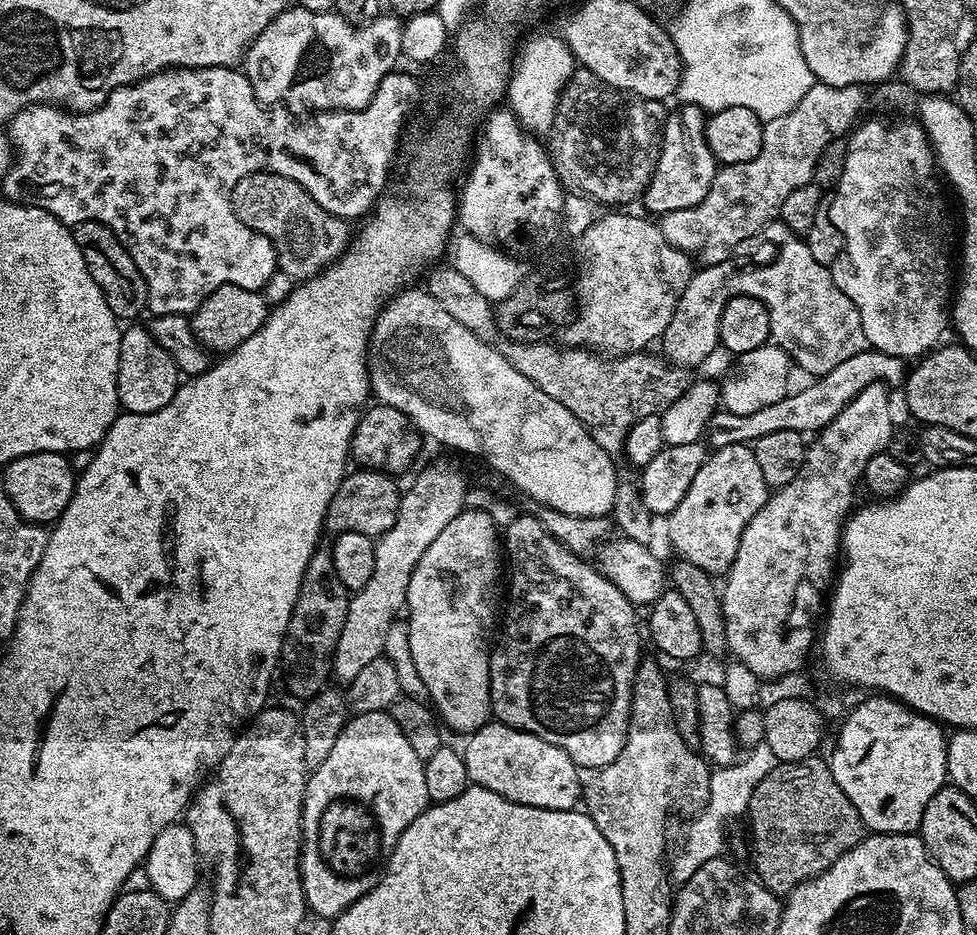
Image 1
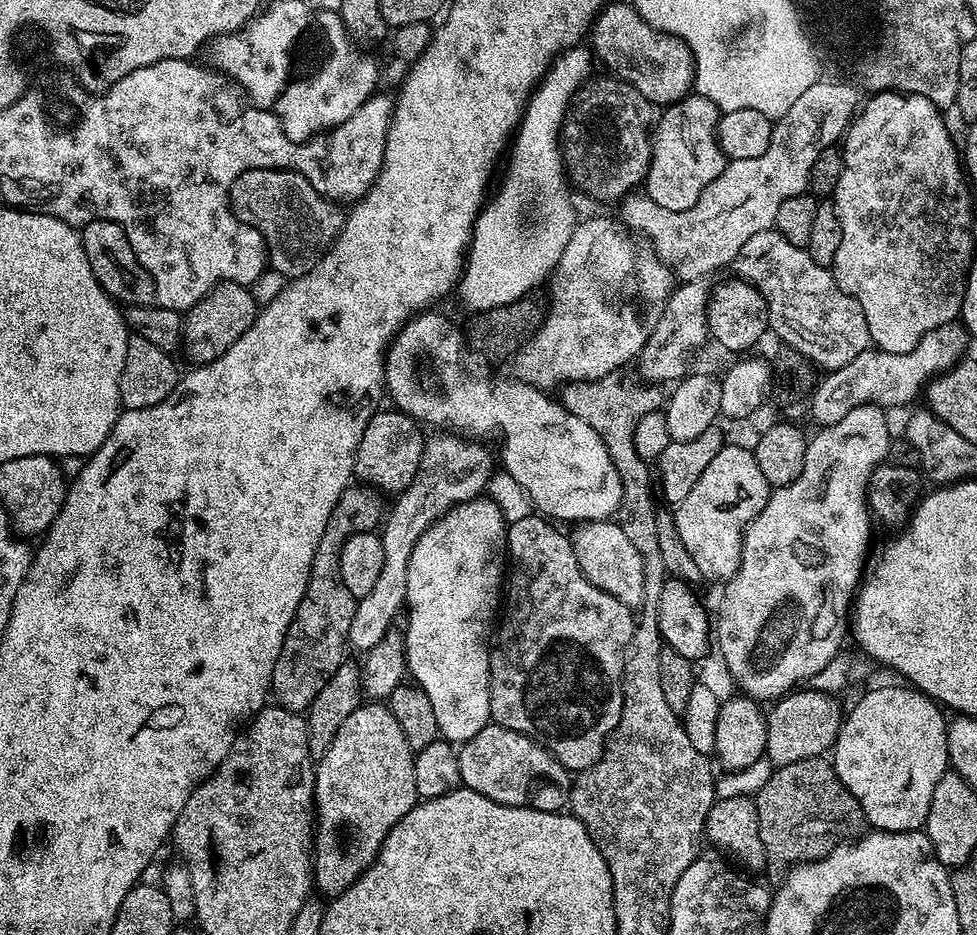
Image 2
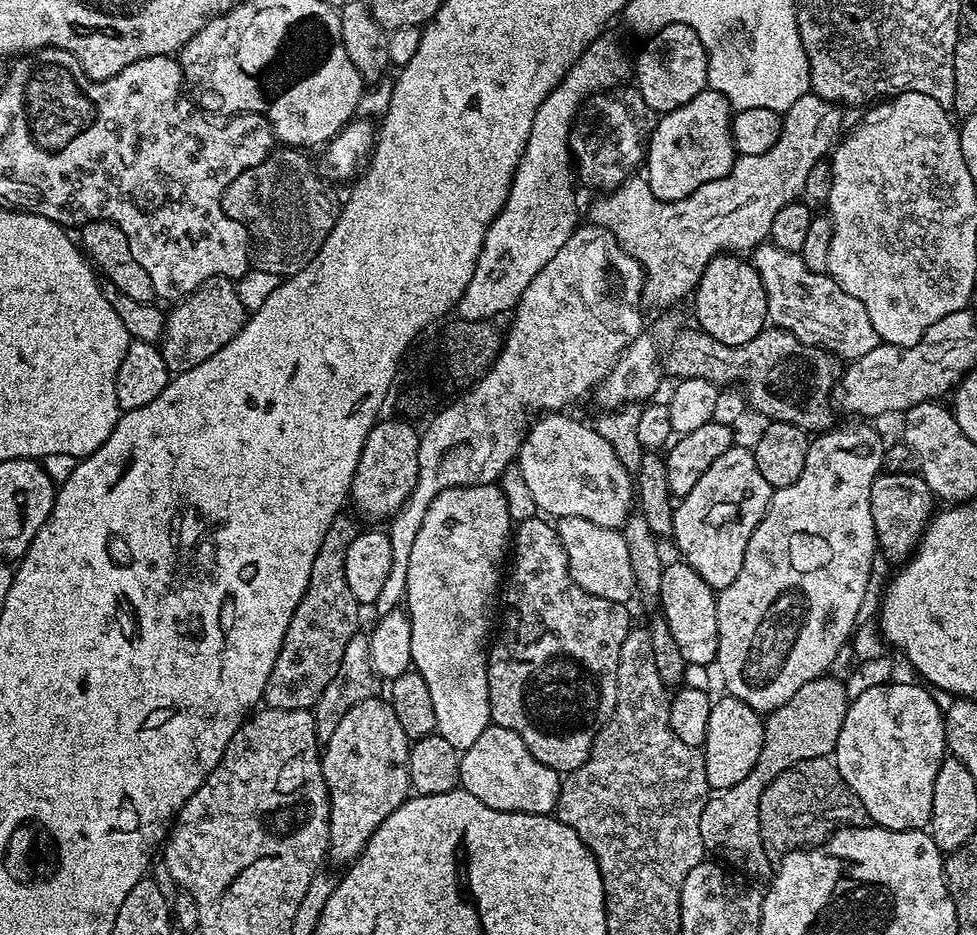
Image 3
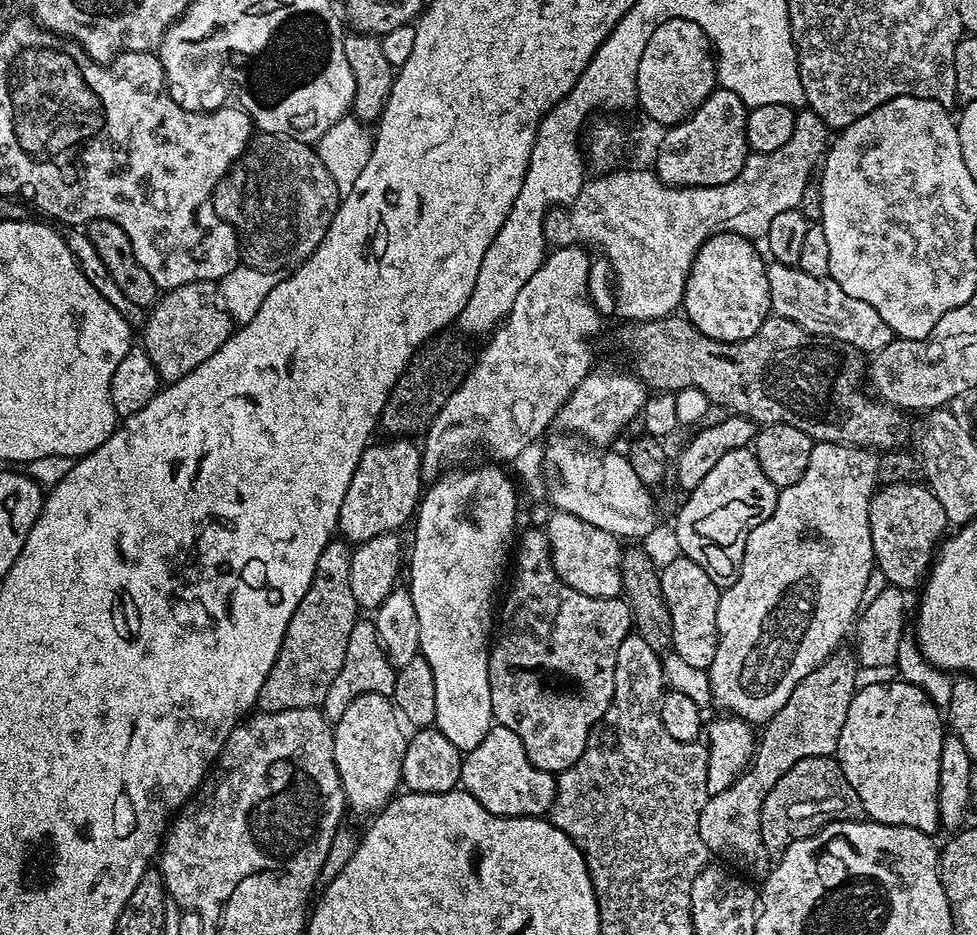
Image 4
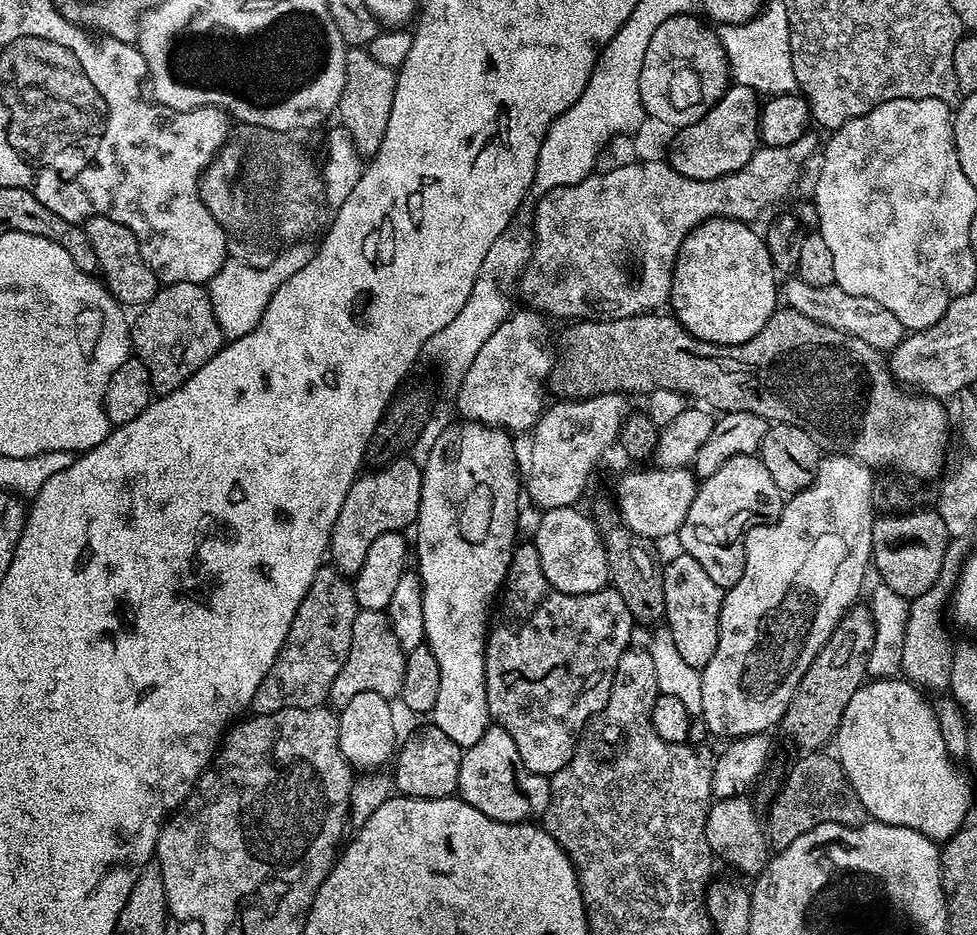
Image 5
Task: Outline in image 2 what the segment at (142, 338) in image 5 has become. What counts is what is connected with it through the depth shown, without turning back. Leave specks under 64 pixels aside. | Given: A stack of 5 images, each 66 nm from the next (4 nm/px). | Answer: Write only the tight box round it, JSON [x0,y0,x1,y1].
[182,280,258,365]

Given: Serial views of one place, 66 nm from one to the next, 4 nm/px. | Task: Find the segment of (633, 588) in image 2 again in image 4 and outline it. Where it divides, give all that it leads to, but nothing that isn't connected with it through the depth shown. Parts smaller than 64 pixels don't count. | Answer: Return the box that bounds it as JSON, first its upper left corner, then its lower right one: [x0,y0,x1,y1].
[544,510,623,597]

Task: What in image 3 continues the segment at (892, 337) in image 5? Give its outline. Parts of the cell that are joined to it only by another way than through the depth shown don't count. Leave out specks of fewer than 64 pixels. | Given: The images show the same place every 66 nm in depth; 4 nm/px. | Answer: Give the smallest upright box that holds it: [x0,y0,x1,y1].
[750,242,881,362]

